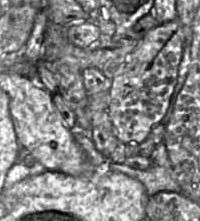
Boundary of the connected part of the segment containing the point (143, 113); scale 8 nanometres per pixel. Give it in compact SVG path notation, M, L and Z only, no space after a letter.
M177 18L158 24L146 33L110 81L107 113L116 138L125 145L140 144L152 127L161 123L177 83L183 50L183 33Z

